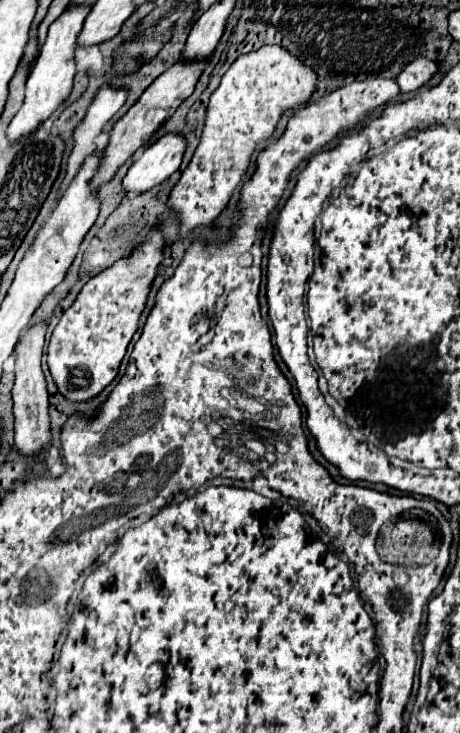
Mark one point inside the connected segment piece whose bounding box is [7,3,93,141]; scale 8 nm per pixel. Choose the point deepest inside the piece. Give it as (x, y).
(51, 79)

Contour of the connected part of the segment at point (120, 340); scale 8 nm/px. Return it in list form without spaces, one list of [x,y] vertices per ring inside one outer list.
[[[155,225],[129,257],[115,261],[109,269],[93,277],[81,289],[75,303],[63,313],[49,341],[47,365],[59,393],[67,401],[85,403],[97,397],[117,377],[127,345],[139,327],[139,317],[147,305],[151,283],[163,261],[165,247],[167,241],[163,239],[159,225]]]

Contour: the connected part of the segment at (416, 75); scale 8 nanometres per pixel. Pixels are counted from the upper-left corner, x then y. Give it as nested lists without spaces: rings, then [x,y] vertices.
[[[417,57],[417,61],[411,61],[409,65],[405,65],[405,69],[399,73],[399,77],[395,79],[401,91],[417,91],[421,89],[437,71],[437,63],[425,59],[425,57]]]

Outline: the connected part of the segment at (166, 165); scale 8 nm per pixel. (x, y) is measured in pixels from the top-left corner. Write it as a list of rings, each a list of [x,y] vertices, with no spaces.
[[[167,133],[153,145],[149,145],[143,155],[129,167],[123,187],[125,191],[143,193],[153,189],[171,177],[183,159],[185,153],[185,137],[181,133]]]

